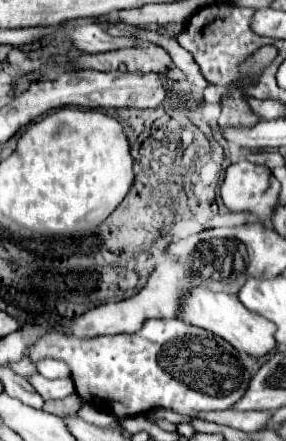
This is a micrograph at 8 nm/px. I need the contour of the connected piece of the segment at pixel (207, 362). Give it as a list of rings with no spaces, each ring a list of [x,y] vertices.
[[[146,319],[142,329],[134,335],[108,335],[96,337],[88,341],[80,341],[76,337],[64,335],[62,327],[48,324],[48,333],[30,349],[30,361],[38,365],[42,359],[60,359],[70,367],[72,381],[76,385],[76,393],[90,405],[114,413],[116,417],[144,415],[154,407],[172,409],[184,417],[196,417],[206,411],[226,411],[232,409],[246,393],[250,383],[250,373],[242,365],[240,353],[228,345],[222,337],[208,333],[200,327],[186,325],[180,319]]]

